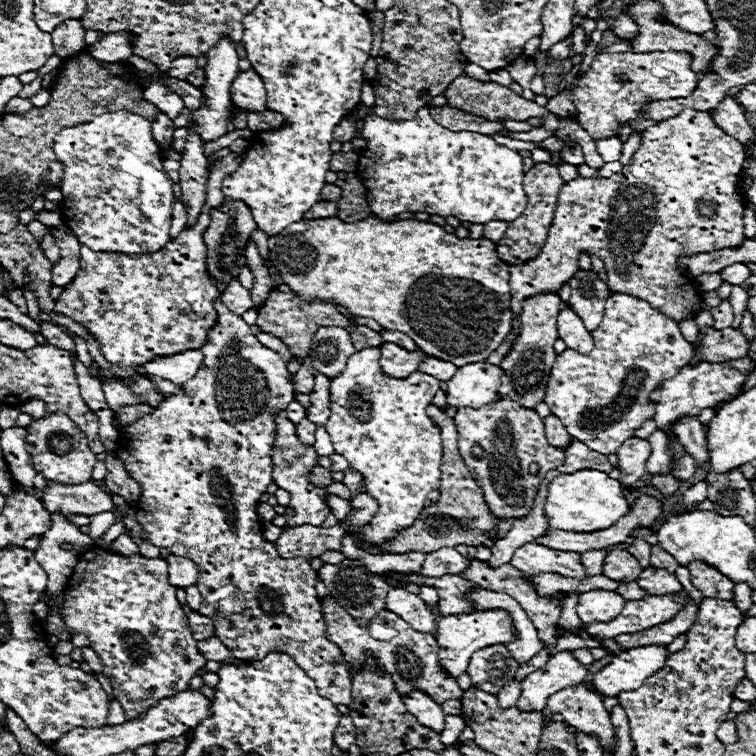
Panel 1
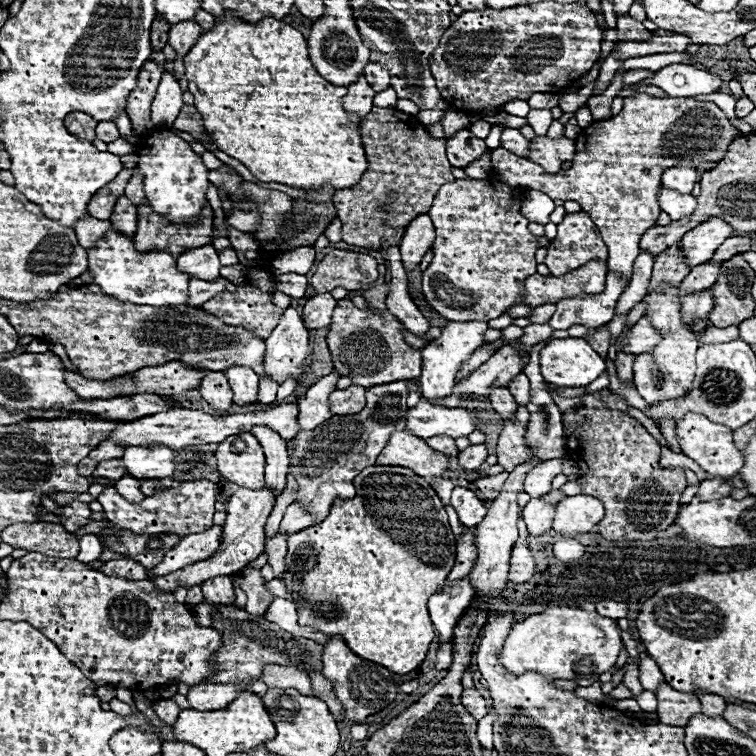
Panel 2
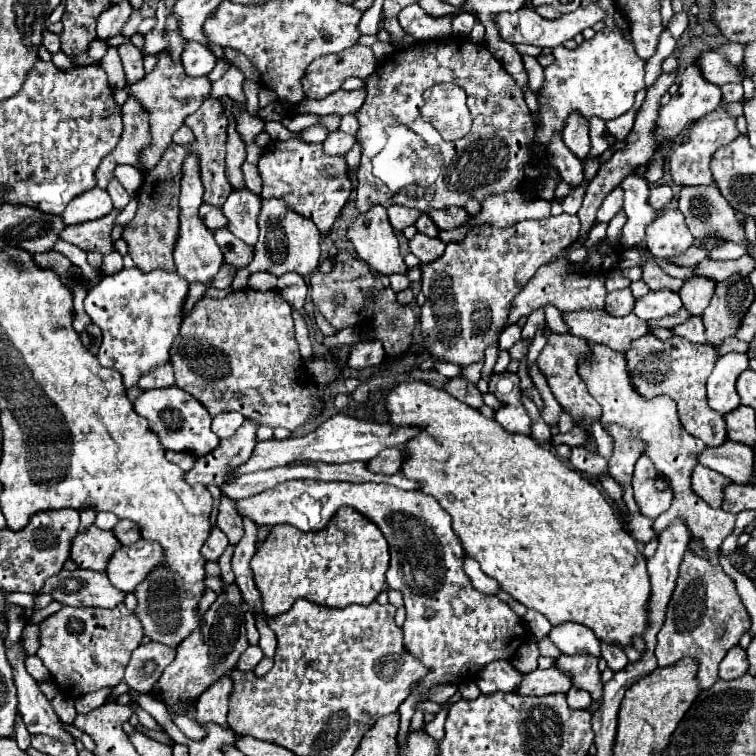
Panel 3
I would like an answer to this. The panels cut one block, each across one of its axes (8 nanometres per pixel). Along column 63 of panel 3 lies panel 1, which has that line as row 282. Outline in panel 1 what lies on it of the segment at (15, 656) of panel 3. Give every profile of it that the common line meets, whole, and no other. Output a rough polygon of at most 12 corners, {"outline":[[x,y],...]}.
{"outline":[[732,264],[718,272],[722,282],[742,284],[750,270],[744,264]]}

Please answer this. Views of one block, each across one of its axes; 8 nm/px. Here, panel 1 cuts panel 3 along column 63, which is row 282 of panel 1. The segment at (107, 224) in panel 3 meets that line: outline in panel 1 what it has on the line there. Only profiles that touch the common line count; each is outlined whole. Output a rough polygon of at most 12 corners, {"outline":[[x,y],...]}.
{"outline":[[232,280],[222,304],[236,316],[254,308],[250,290]]}

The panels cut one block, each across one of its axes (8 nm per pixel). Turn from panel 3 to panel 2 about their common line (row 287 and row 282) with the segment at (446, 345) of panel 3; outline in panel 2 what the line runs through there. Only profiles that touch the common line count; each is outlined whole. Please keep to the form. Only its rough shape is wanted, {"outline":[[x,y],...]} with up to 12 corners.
{"outline":[[498,176],[434,198],[422,294],[446,320],[522,300],[538,236]]}

